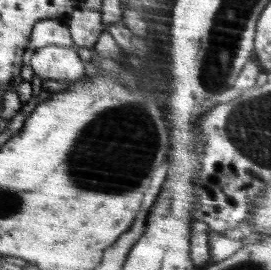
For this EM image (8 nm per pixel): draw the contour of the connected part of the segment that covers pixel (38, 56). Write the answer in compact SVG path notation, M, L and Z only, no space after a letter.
M49 45L37 49L30 61L30 67L41 81L80 80L83 79L84 64L78 56L77 47Z

